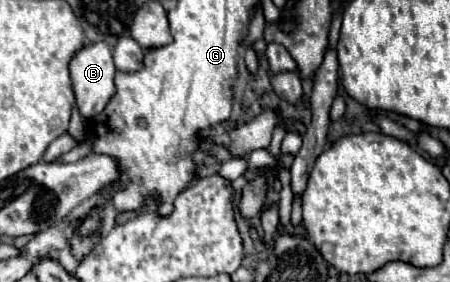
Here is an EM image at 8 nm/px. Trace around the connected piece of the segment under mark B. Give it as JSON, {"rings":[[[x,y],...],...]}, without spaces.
{"rings":[[[104,42],[86,44],[72,58],[72,62],[70,62],[70,78],[72,78],[72,84],[74,84],[76,108],[78,108],[80,116],[94,118],[106,108],[106,104],[110,102],[110,98],[116,92],[116,88],[114,88],[114,74],[116,74],[116,68],[114,68],[114,62],[112,62],[112,50]]]}

